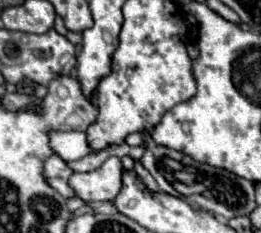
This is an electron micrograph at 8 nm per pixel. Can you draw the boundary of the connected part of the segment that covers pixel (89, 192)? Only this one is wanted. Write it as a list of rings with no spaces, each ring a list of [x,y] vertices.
[[[110,156],[100,168],[84,174],[72,174],[70,186],[76,190],[76,196],[86,202],[108,200],[112,202],[122,190],[122,160]]]

